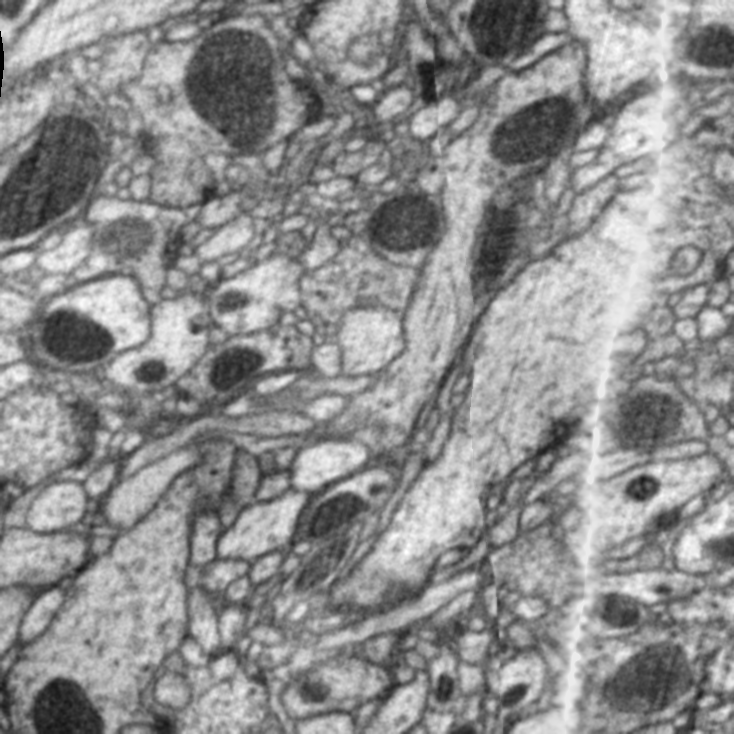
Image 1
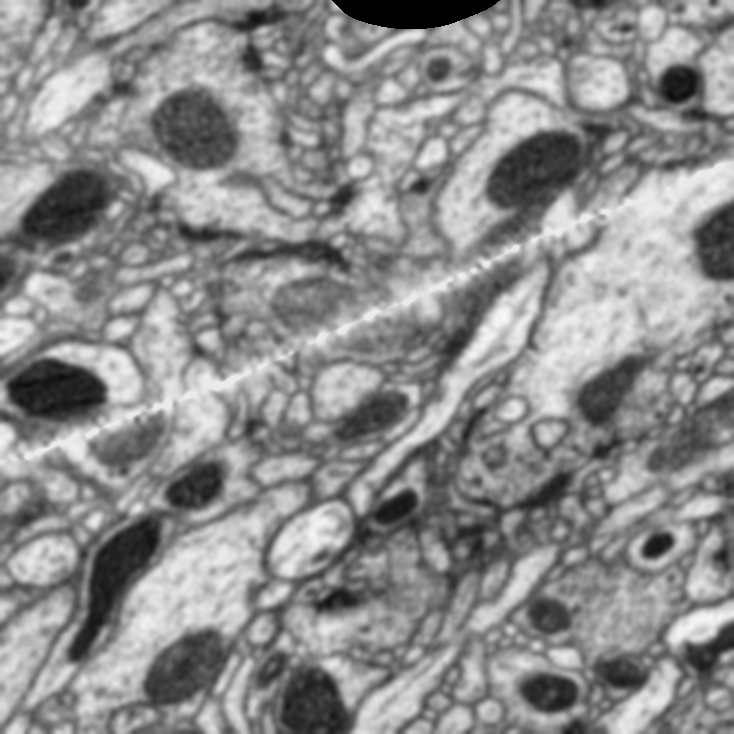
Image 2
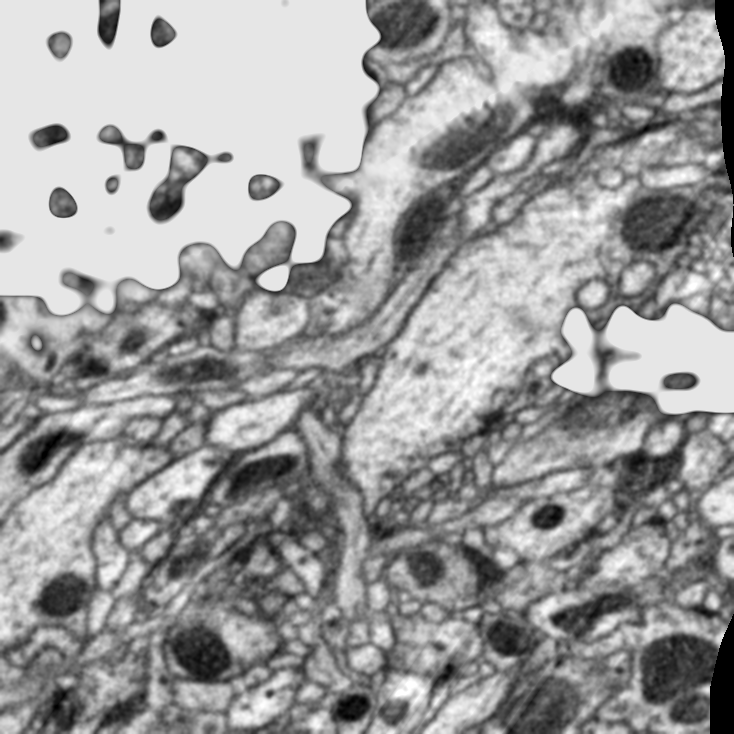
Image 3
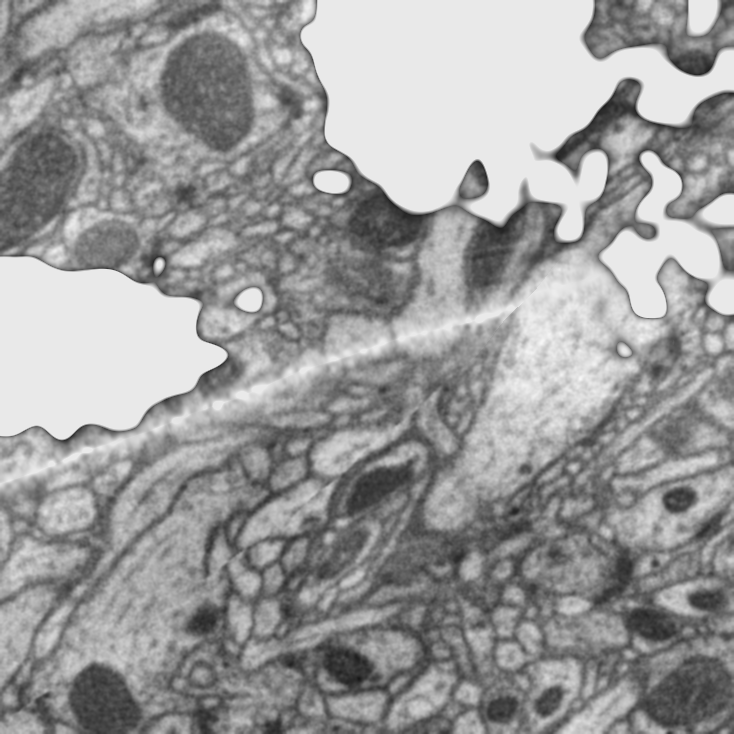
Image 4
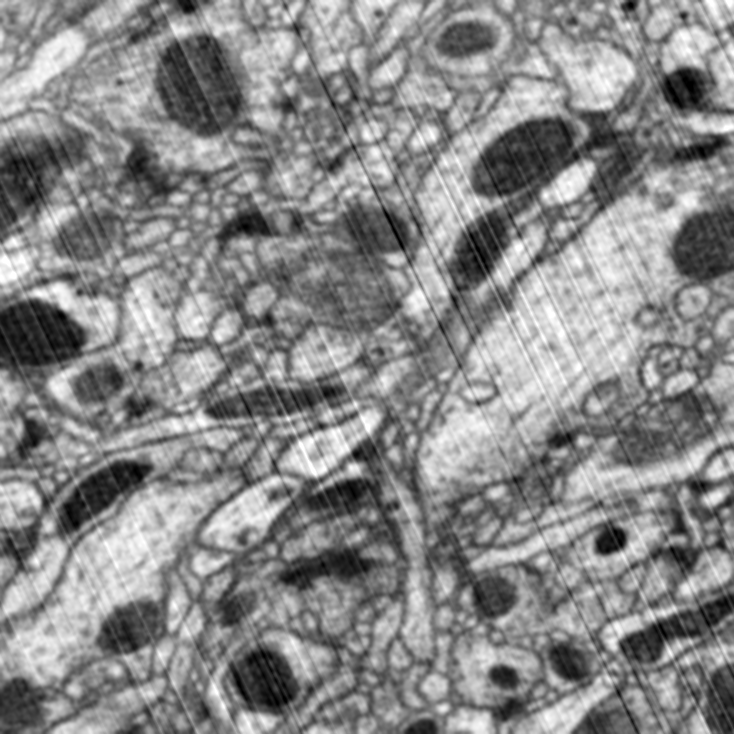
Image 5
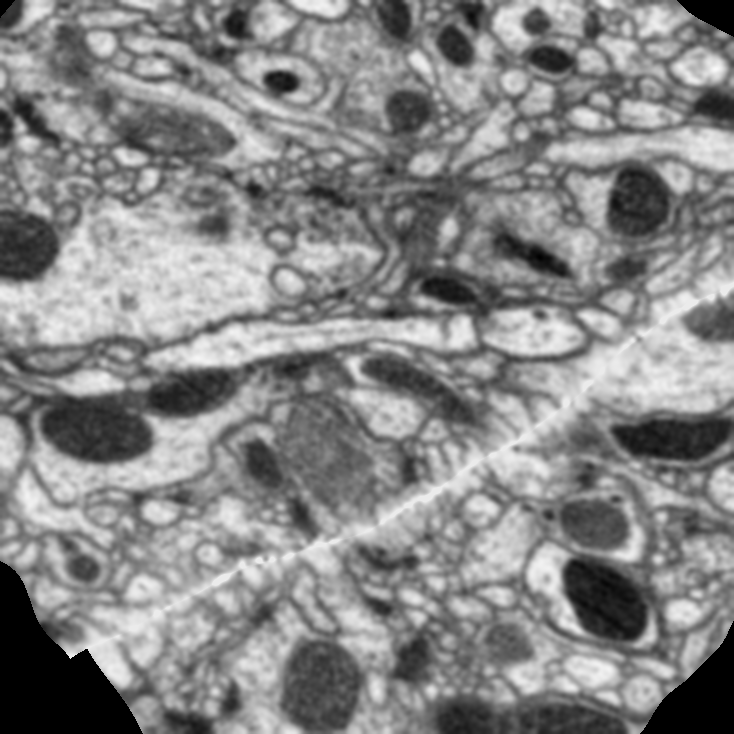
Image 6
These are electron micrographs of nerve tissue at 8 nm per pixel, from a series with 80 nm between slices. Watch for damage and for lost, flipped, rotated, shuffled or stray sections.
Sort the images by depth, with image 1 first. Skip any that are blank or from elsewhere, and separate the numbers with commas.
1, 4, 3, 5, 6, 2

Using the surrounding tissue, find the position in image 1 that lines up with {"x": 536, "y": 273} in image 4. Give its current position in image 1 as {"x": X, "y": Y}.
{"x": 549, "y": 252}

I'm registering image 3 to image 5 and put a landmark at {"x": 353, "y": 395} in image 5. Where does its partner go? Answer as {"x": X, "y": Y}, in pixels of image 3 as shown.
{"x": 295, "y": 364}

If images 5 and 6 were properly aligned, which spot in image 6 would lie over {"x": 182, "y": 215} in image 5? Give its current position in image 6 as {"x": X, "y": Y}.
{"x": 419, "y": 598}

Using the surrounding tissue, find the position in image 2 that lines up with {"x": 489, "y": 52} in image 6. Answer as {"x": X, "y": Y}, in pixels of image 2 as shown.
{"x": 528, "y": 714}

